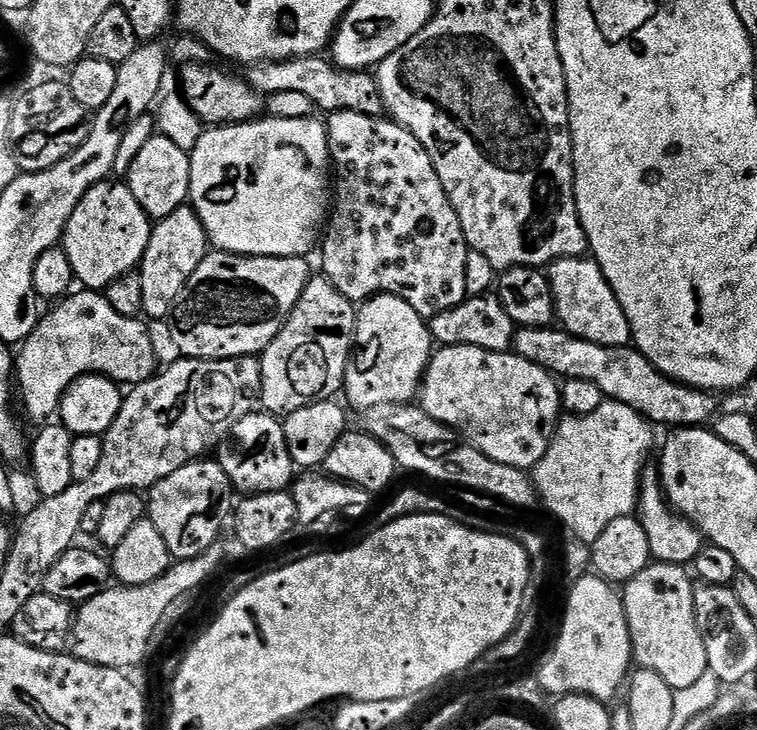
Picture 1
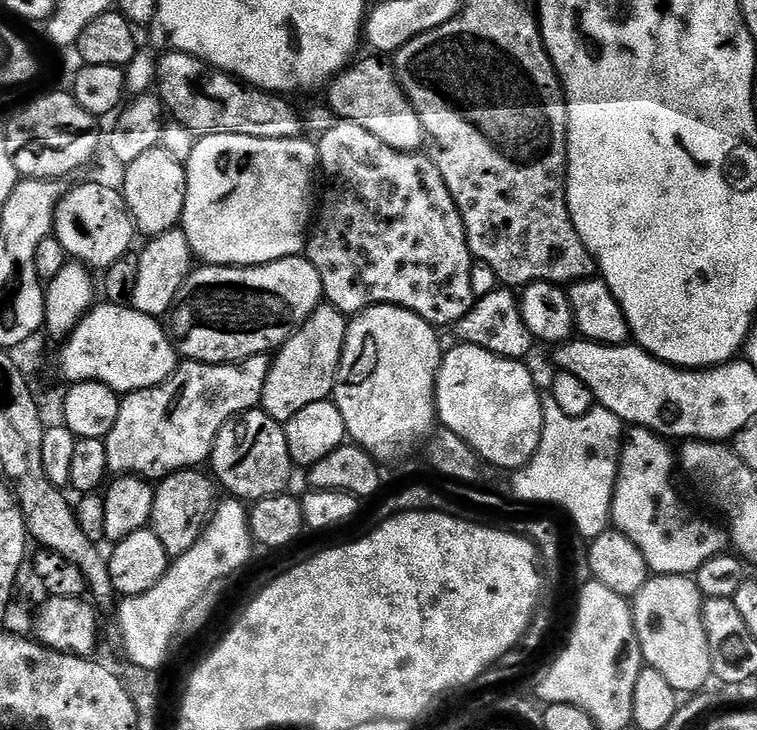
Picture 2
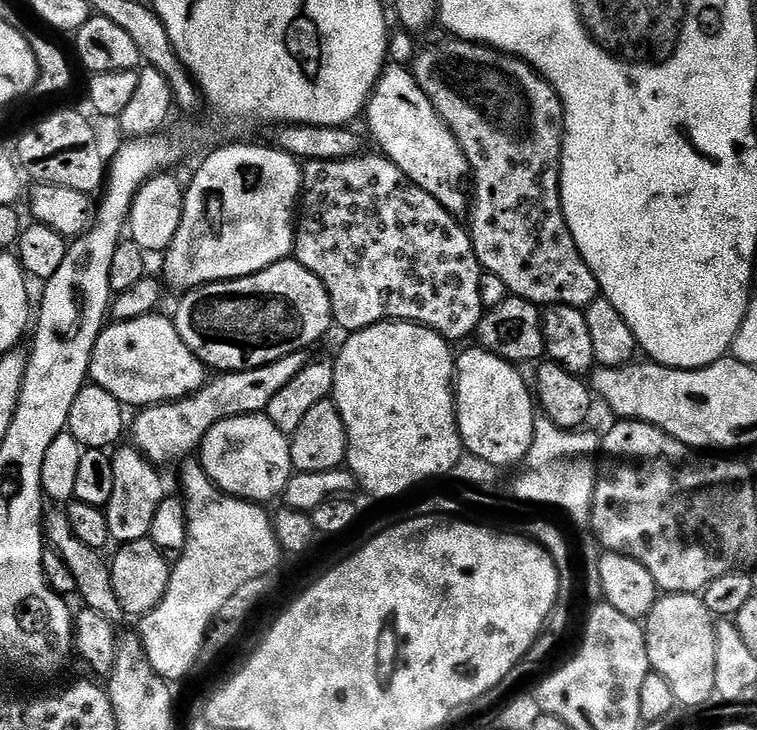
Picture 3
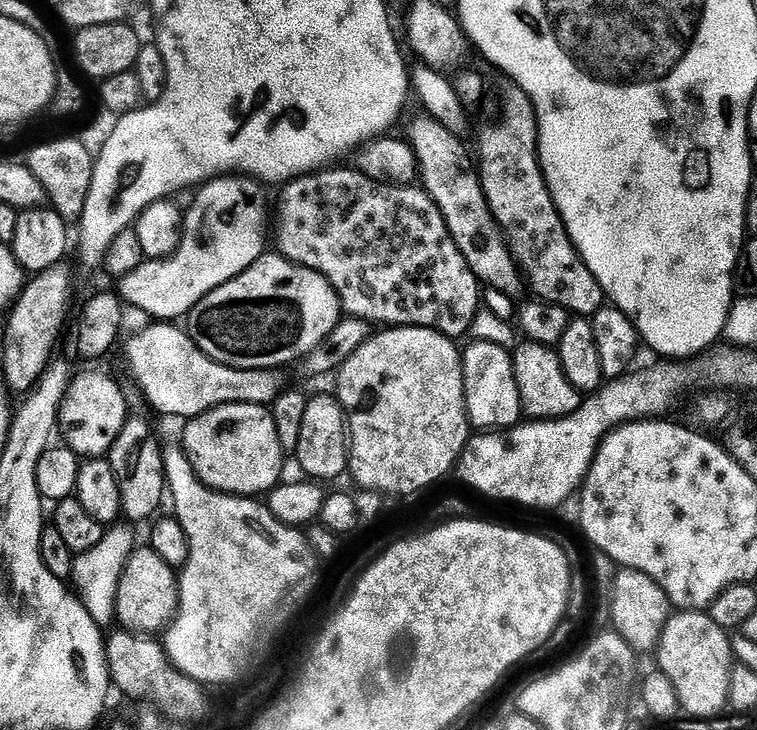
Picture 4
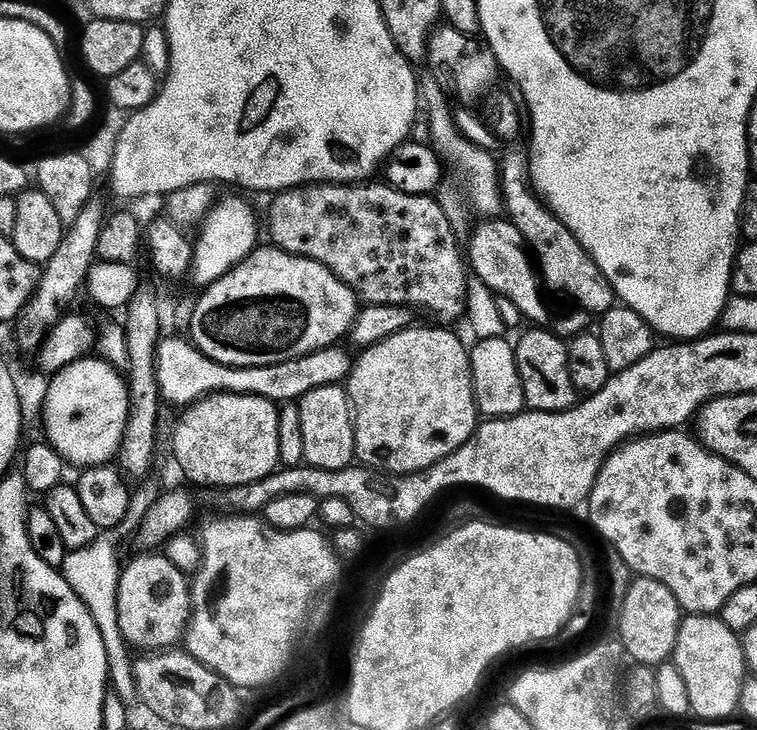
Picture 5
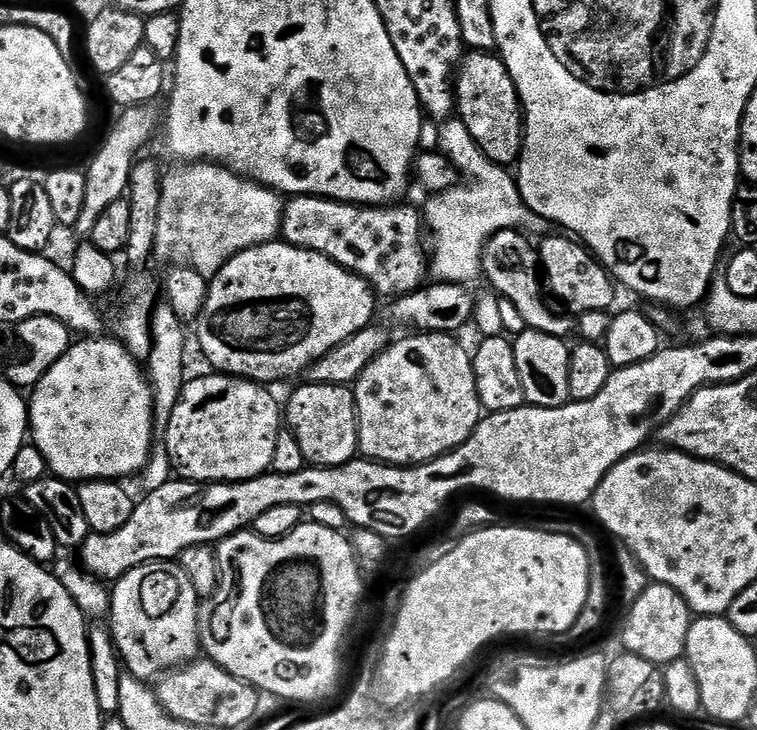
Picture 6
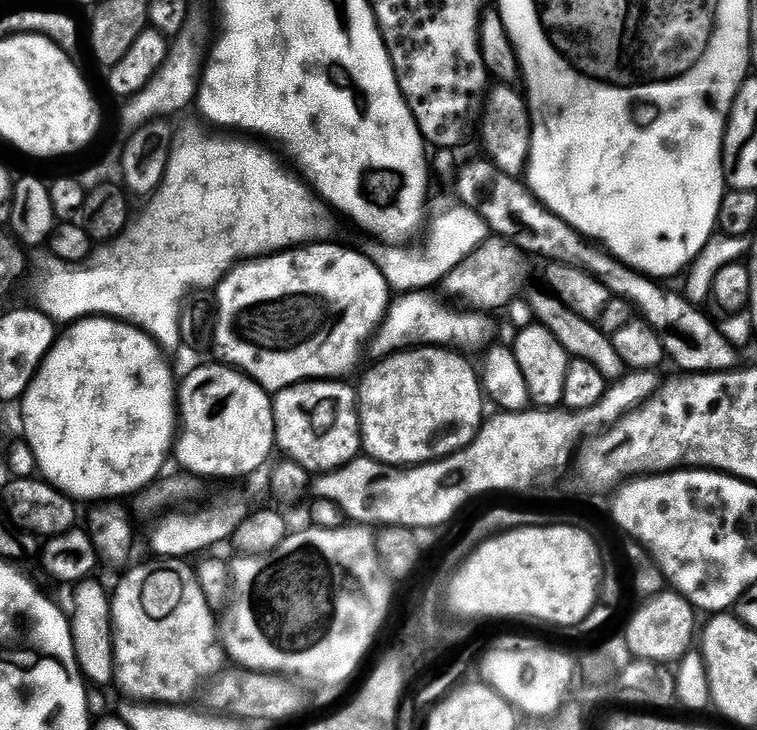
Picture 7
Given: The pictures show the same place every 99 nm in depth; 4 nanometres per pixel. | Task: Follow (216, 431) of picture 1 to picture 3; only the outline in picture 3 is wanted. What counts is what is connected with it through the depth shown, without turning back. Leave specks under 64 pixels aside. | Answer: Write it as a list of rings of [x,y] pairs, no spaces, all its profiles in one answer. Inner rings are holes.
[[[256,368],[253,372],[249,370],[237,370],[231,375],[224,374],[213,382],[205,383],[198,392],[193,392],[190,396],[184,396],[180,400],[169,400],[167,404],[150,404],[139,409],[136,417],[130,420],[131,443],[135,449],[151,461],[156,466],[162,464],[175,465],[185,458],[191,457],[199,449],[200,444],[206,438],[206,434],[219,420],[225,420],[231,416],[251,416],[265,411],[270,402],[270,398],[278,391],[281,385],[282,376],[279,376],[272,368]]]

